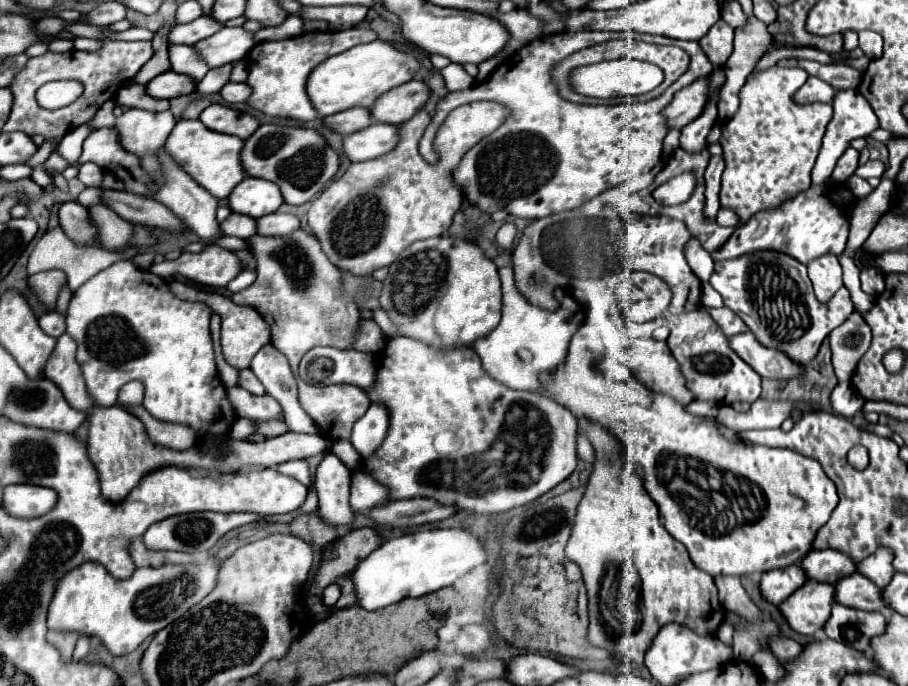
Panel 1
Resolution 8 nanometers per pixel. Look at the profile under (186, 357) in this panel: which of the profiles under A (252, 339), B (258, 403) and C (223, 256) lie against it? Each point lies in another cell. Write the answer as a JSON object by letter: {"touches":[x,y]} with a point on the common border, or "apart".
{"A":{"touches":[188,300]},"B":{"touches":[230,403]},"C":{"touches":[157,274]}}

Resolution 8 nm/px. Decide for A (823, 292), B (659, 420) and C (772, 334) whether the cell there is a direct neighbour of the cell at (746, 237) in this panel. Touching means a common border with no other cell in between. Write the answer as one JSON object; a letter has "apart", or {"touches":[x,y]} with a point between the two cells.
{"A":{"touches":[822,256]},"B":"apart","C":{"touches":[761,250]}}

